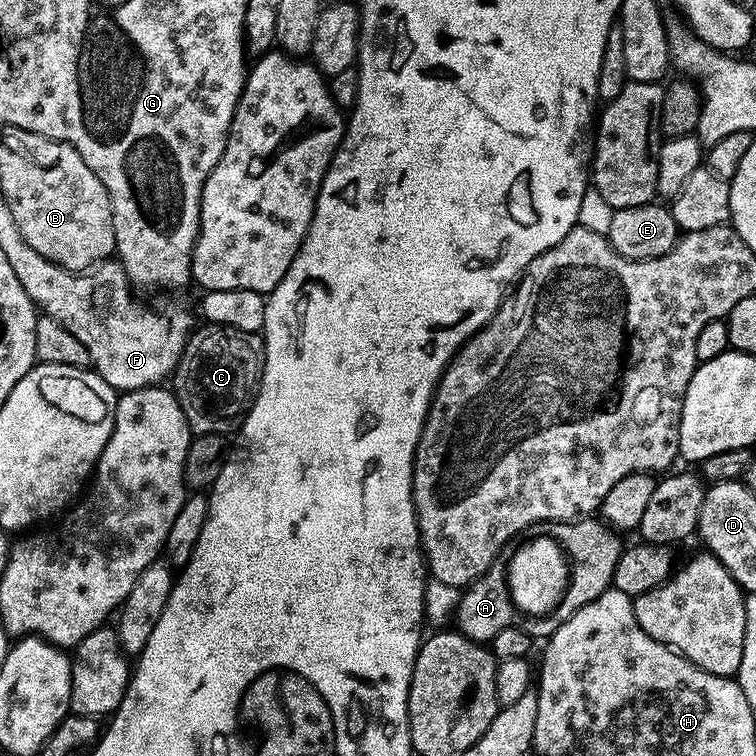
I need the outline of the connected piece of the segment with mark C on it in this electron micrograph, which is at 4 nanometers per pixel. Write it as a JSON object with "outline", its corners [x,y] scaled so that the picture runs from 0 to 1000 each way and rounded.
{"outline":[[[271,427],[269,433],[255,438],[238,470],[230,493],[230,517],[259,577],[311,573],[339,530],[339,515],[344,512],[344,496],[349,492],[349,446],[344,439],[321,439],[287,429]]]}

